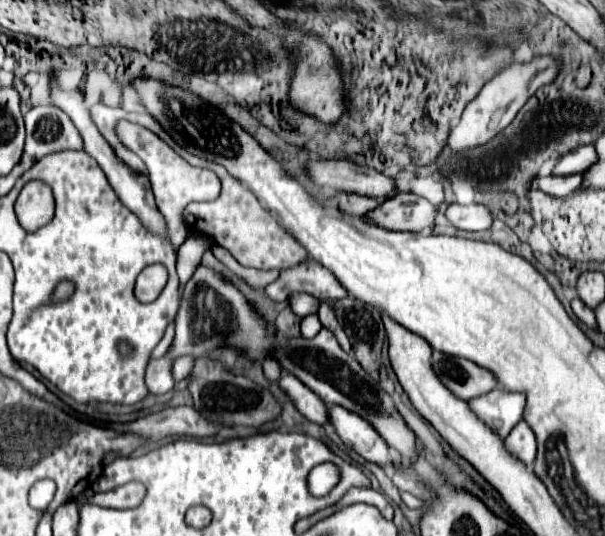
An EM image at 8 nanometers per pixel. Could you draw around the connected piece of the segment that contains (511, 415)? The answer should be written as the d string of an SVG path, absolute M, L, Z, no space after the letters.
M496 388L480 398L470 400L468 404L486 426L490 426L500 438L506 438L508 432L522 420L526 394Z

